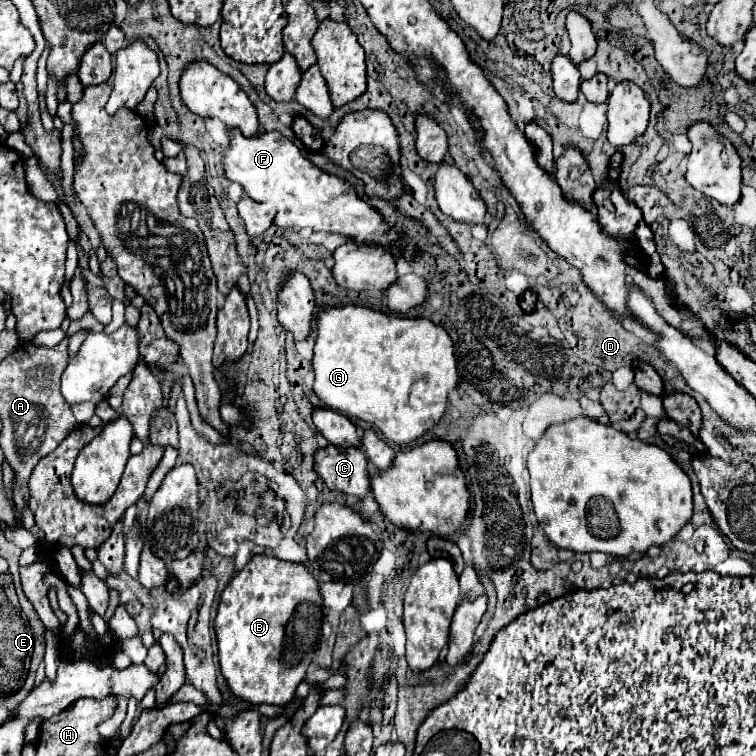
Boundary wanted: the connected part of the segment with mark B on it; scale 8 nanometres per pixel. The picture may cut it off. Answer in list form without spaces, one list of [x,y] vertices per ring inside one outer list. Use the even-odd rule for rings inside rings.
[[[255,555],[223,589],[215,617],[221,673],[235,697],[251,701],[253,705],[287,705],[293,699],[297,685],[305,679],[307,667],[317,651],[323,611],[319,585],[303,563],[281,561],[273,555]]]

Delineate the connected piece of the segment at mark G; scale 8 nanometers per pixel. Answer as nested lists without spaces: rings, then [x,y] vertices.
[[[355,305],[319,313],[313,369],[313,391],[335,409],[317,409],[313,423],[337,447],[361,445],[355,423],[345,415],[373,423],[393,443],[413,443],[443,419],[449,391],[459,387],[453,343],[443,327],[429,319],[407,319]]]

